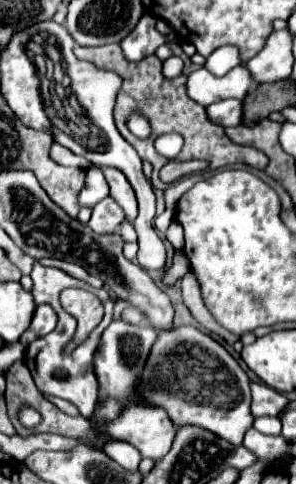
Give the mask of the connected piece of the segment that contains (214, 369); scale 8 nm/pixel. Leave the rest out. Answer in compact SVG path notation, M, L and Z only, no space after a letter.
M175 326L159 332L137 382L137 396L149 406L163 408L177 428L199 426L241 446L243 434L253 426L249 384L247 372L219 342L195 326Z

